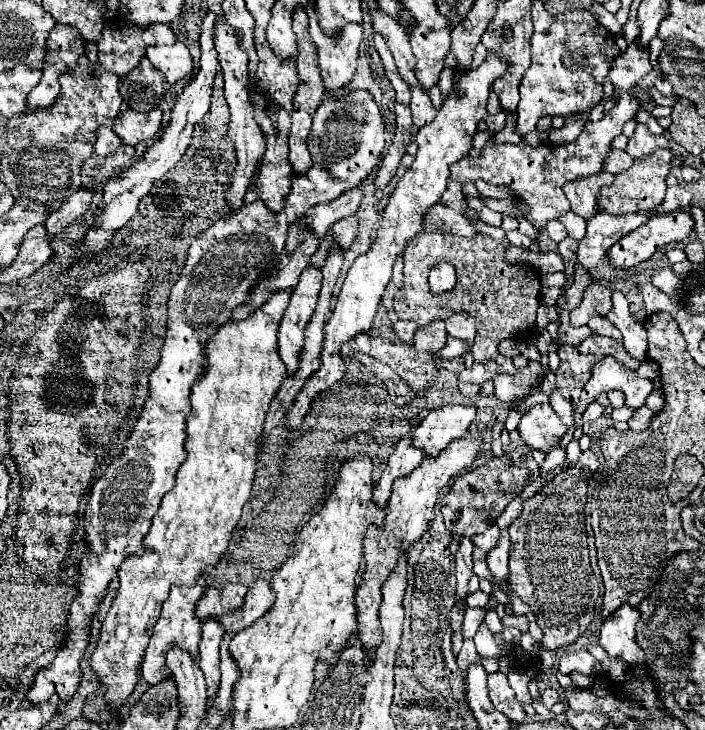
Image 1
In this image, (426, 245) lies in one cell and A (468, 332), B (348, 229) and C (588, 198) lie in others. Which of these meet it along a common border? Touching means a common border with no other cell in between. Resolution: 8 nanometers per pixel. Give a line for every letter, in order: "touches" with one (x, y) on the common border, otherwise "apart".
A: touches (472, 316)
B: apart
C: apart

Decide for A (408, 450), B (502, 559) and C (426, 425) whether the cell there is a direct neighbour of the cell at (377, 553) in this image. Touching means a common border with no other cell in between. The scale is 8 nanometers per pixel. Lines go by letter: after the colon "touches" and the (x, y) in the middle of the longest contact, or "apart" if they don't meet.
A: touches (401, 476)
B: apart
C: touches (443, 448)

